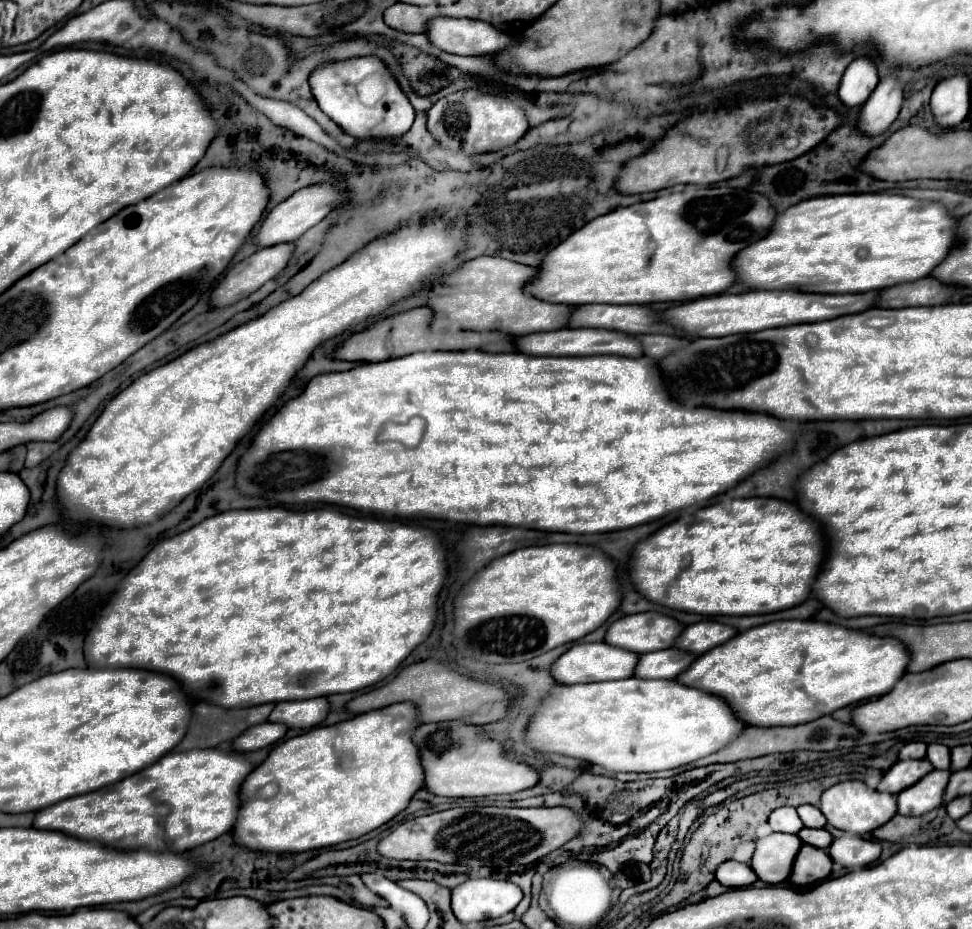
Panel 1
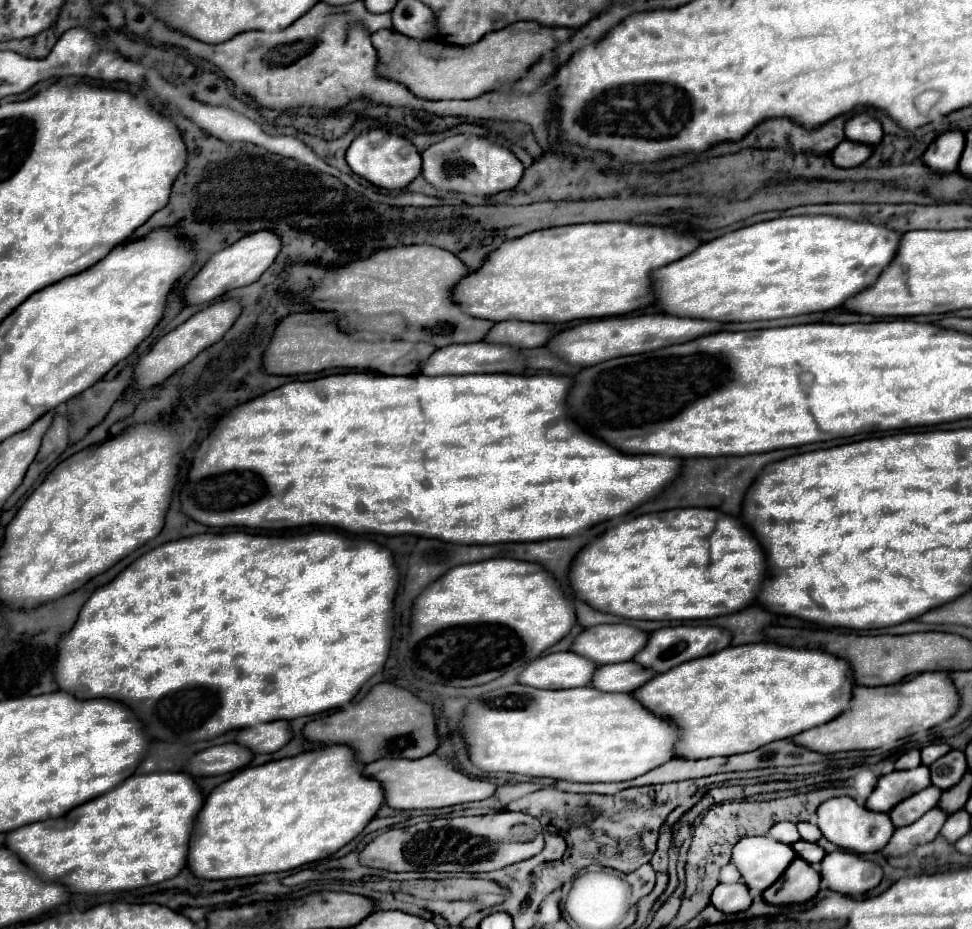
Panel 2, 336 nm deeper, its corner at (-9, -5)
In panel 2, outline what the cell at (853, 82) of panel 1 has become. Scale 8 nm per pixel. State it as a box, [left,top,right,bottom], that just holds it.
[846,114,884,146]

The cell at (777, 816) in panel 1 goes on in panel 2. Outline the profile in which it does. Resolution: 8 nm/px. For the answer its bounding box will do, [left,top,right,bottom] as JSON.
[768,822,800,844]

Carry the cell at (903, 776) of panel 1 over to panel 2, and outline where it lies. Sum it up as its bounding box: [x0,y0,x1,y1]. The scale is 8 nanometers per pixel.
[866,766,930,812]

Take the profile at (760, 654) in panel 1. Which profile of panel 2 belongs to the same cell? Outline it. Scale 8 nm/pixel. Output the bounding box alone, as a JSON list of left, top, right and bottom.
[632,642,852,760]

